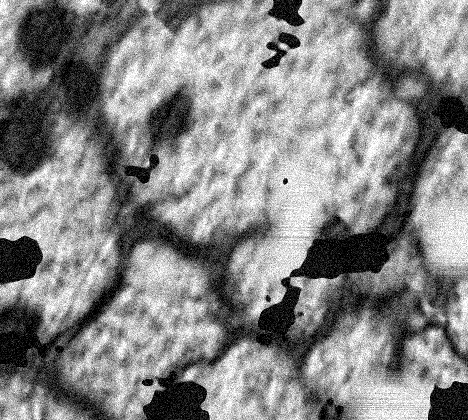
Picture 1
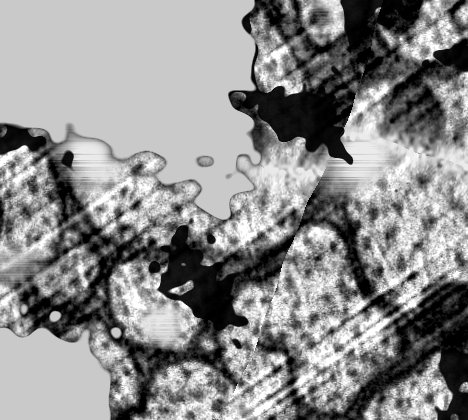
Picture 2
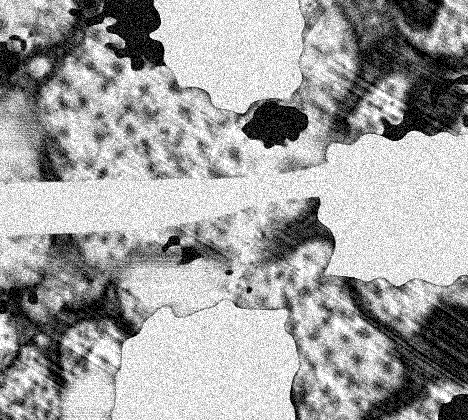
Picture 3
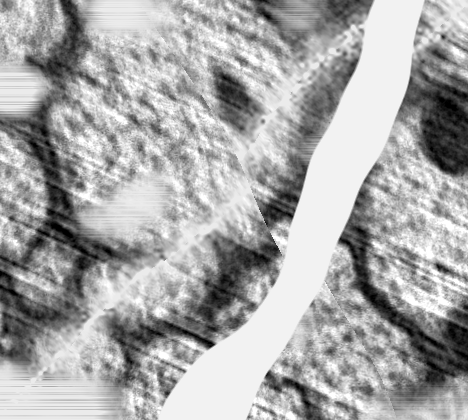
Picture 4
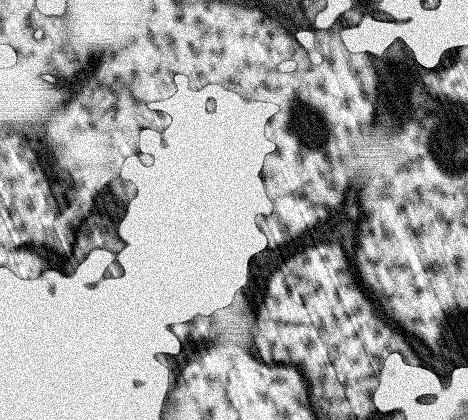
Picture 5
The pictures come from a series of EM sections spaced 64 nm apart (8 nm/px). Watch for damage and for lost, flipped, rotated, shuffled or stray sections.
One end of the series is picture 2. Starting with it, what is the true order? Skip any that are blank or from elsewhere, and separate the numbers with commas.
2, 3, 4, 1, 5

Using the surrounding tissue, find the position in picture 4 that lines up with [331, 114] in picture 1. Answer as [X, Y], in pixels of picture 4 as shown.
[132, 117]

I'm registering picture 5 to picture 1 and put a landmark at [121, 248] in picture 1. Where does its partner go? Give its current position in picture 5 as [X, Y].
[352, 247]

